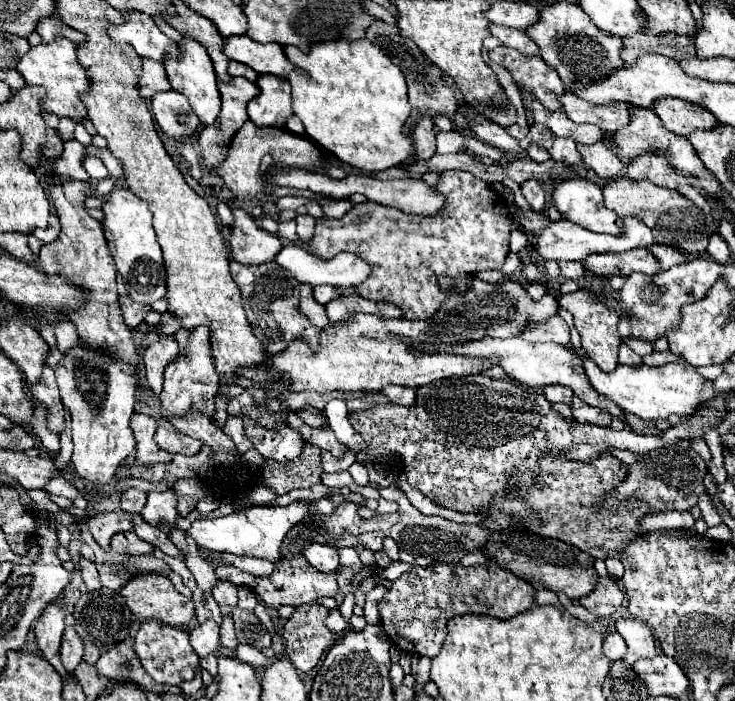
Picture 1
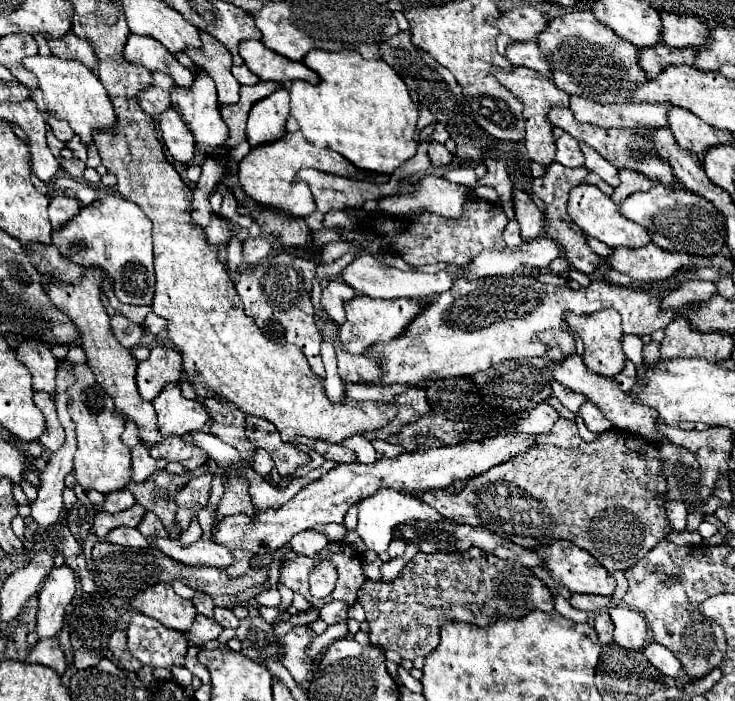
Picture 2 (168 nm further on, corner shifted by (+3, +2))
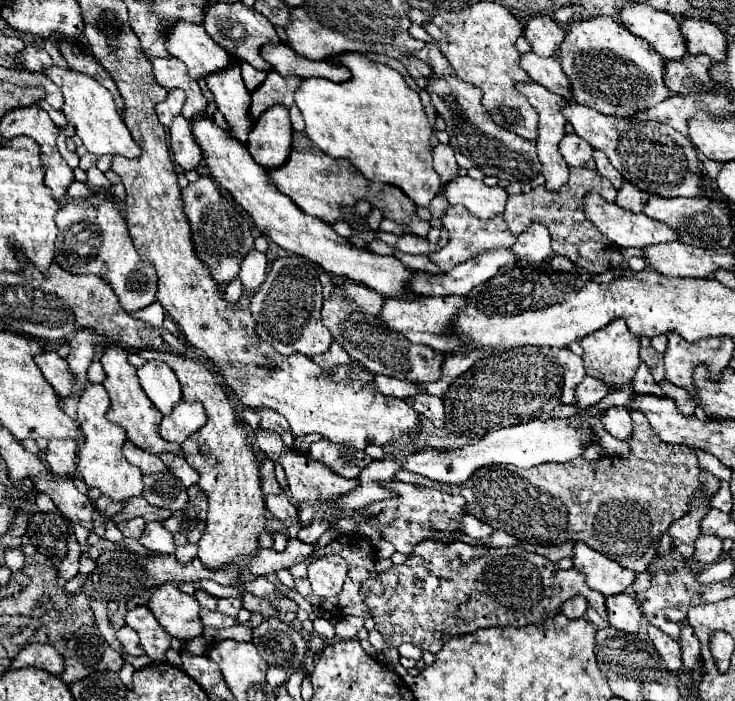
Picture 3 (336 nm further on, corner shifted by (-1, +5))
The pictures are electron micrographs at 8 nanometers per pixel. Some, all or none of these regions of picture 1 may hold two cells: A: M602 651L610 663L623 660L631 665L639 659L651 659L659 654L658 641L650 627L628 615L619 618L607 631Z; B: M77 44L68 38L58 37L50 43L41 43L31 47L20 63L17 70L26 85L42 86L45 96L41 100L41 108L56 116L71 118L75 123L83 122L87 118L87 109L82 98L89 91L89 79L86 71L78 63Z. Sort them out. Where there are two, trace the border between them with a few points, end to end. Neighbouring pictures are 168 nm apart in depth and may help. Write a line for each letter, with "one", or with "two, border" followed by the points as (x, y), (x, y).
A: two, border (614, 626), (626, 645), (623, 659)
B: one

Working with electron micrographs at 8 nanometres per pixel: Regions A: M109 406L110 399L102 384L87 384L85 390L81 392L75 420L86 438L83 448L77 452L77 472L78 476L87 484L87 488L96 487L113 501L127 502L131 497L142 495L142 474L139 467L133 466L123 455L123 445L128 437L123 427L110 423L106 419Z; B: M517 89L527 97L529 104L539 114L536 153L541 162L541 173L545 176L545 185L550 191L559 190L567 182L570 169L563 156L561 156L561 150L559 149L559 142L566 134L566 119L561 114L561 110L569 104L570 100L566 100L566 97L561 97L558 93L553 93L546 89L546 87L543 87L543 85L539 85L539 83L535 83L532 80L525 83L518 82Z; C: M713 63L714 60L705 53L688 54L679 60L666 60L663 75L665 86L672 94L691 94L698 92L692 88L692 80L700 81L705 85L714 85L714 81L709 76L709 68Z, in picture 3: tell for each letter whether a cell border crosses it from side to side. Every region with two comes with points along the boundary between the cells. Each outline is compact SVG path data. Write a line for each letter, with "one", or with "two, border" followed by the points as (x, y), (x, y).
A: one
B: one
C: one

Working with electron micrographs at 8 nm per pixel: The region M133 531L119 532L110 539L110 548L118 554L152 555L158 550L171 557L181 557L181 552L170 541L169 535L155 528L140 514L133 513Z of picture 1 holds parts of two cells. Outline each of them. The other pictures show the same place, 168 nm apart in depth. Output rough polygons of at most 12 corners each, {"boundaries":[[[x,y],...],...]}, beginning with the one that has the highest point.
{"boundaries":[[[133,513],[133,532],[141,540],[162,550],[181,557],[169,535]],[[133,531],[114,534],[110,548],[118,554],[152,555],[155,546]]]}

